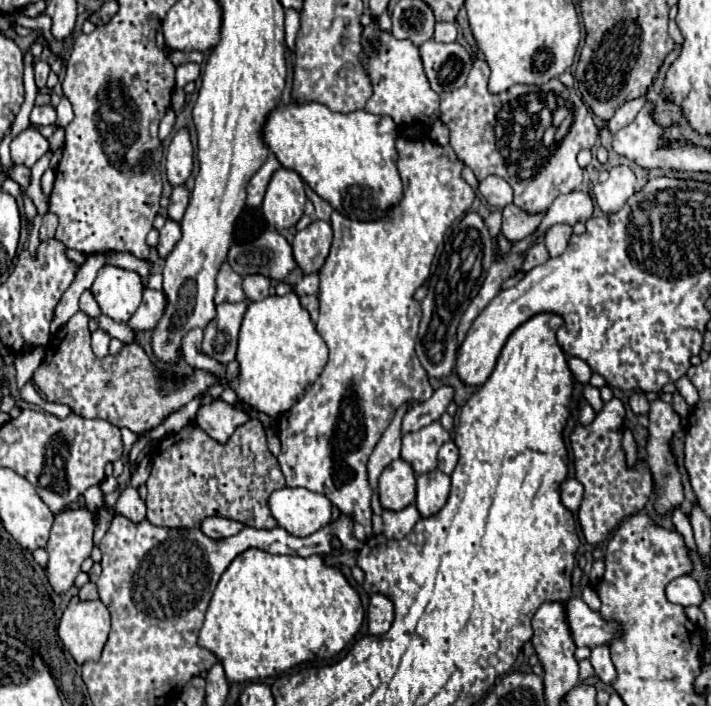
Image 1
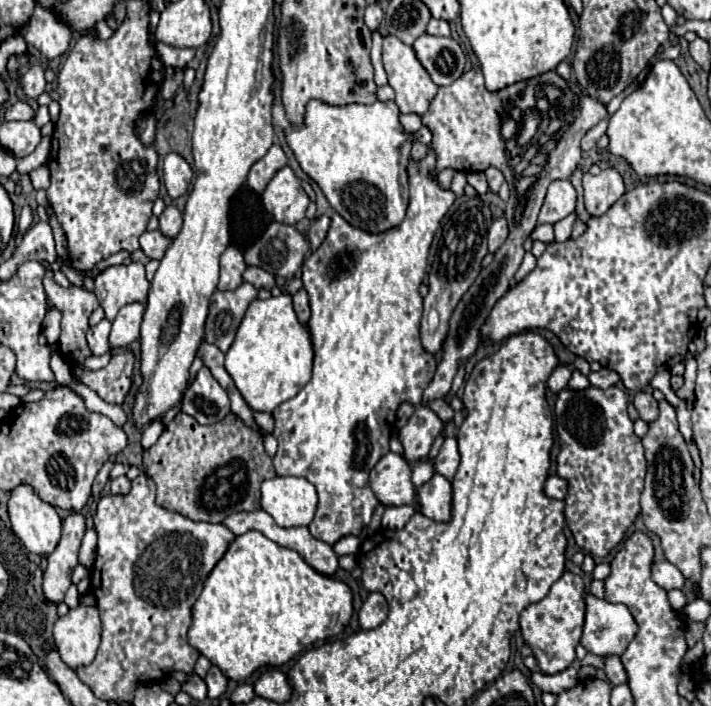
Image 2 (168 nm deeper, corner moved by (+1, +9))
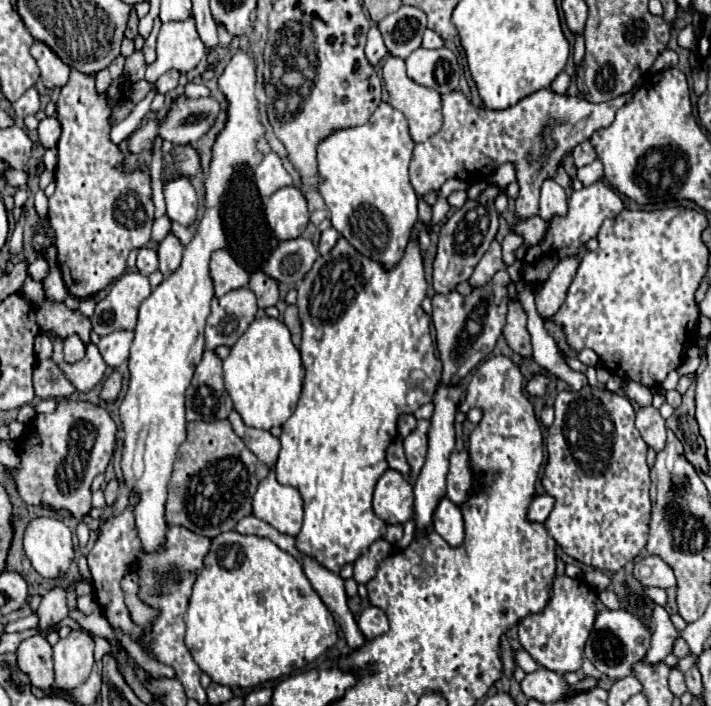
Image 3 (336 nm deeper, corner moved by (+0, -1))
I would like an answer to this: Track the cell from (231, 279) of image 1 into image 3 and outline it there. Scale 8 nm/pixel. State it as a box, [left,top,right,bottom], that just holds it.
[211,250,247,296]

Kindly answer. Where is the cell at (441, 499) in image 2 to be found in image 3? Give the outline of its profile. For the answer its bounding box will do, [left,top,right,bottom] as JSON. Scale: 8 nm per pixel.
[433,496,463,546]

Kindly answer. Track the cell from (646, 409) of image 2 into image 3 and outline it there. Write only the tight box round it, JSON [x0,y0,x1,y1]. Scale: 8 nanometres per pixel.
[635,406,665,450]

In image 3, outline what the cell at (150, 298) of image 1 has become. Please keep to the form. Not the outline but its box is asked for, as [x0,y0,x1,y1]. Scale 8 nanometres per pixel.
[99,330,133,368]

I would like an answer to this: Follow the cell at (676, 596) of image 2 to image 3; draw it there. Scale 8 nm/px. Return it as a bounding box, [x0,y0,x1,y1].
[645,588,667,606]

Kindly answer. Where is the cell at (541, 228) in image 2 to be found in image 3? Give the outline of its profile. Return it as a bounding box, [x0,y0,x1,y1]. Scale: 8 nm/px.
[513,216,547,246]

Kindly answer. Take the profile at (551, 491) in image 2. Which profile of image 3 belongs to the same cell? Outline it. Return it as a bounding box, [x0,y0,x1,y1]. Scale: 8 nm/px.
[527,494,555,522]

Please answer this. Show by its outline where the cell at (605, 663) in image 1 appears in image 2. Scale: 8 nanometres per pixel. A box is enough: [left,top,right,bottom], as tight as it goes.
[604,658,628,686]

